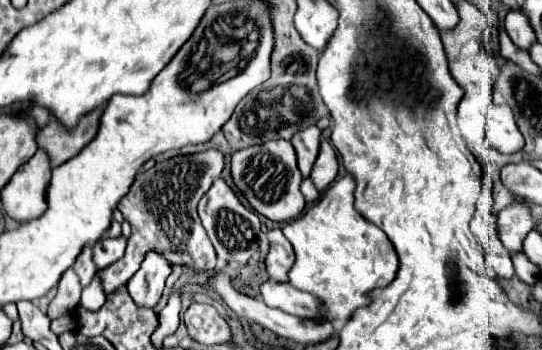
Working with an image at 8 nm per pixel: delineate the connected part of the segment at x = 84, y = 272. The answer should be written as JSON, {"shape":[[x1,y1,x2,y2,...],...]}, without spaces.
{"shape":[[83,248,83,252,79,254,79,260,75,260,75,264,71,268,79,276,81,286,87,288,89,282,93,280,93,276,95,276,95,272,97,272,97,268,95,268,95,264,91,260,91,248]]}

